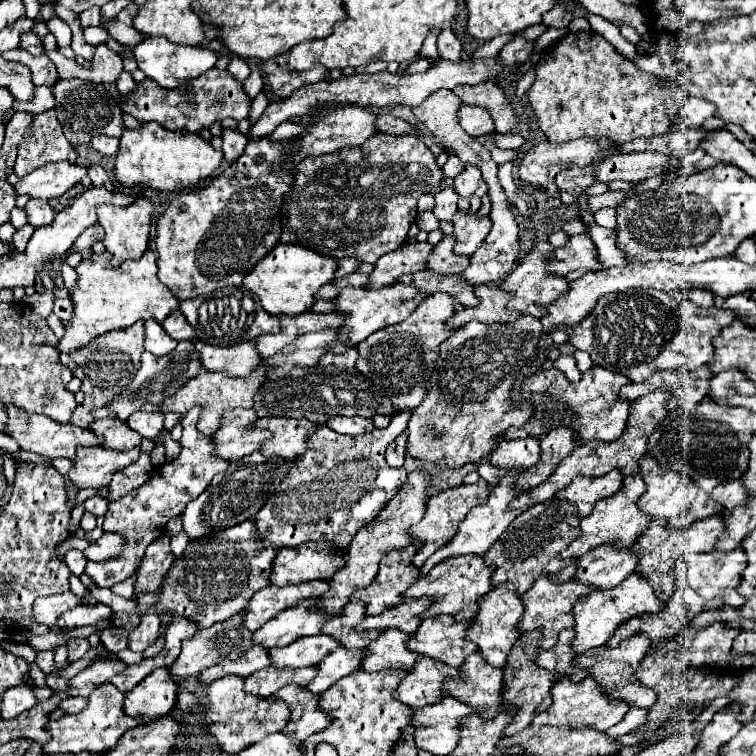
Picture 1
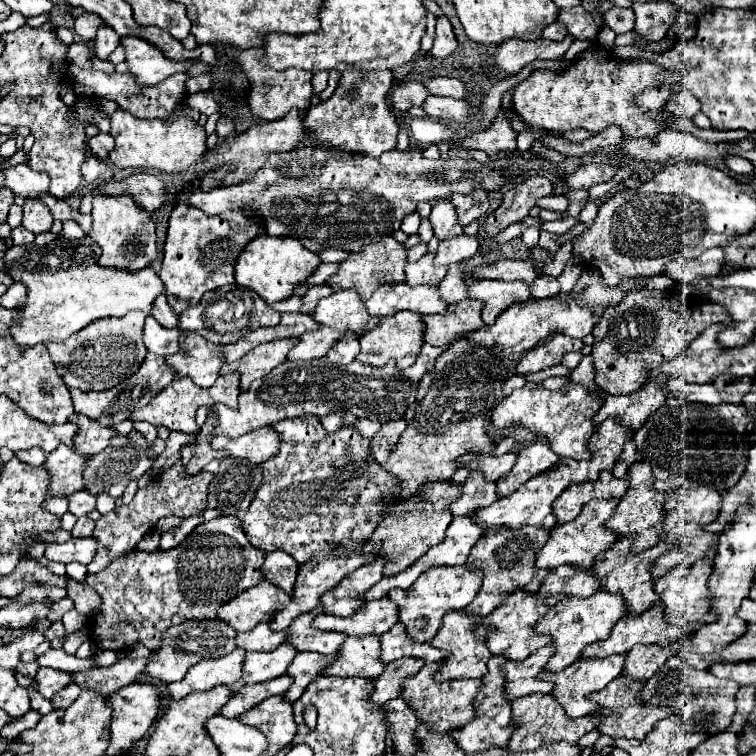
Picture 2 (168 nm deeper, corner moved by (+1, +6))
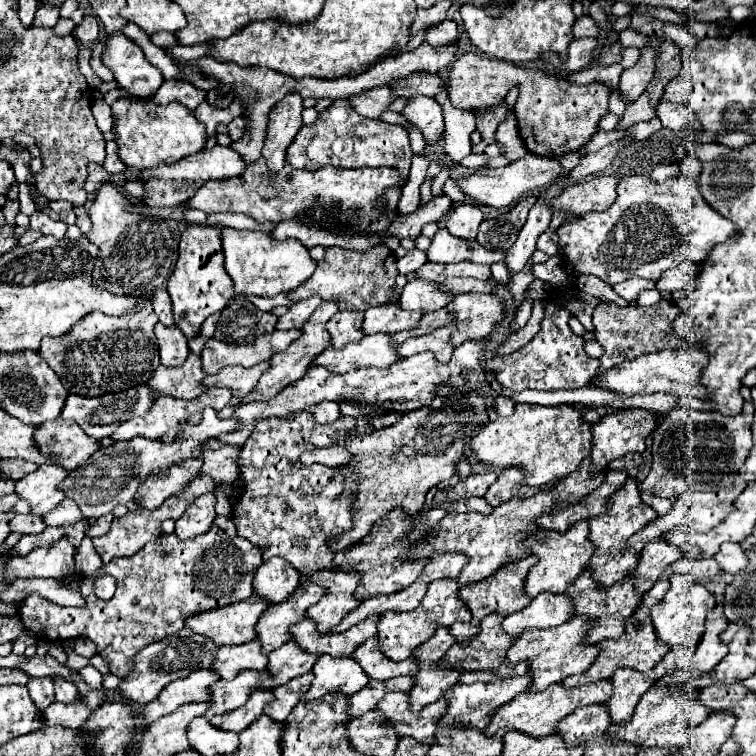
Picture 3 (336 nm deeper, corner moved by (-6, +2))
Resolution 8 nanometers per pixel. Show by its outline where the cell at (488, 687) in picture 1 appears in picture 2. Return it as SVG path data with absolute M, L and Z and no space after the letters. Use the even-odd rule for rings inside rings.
M438 662L434 664L426 664L422 666L422 670L408 678L402 684L402 694L400 698L416 712L416 718L426 724L428 730L434 732L448 732L452 728L460 728L460 724L468 724L468 720L472 720L474 716L474 708L472 708L472 700L476 696L476 692L480 690L480 680L450 680L444 684L436 684L434 682L434 672L436 672Z

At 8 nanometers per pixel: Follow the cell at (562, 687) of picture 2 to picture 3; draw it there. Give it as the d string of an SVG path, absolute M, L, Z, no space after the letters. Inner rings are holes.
M599 680L595 684L583 684L579 688L563 688L561 684L553 684L551 688L543 692L531 692L523 690L519 696L515 696L511 702L507 702L503 708L499 708L491 716L491 724L485 728L485 734L491 736L503 728L507 730L521 730L525 734L531 734L535 738L547 736L555 732L555 724L569 716L575 708L587 706L587 704L597 704L597 702L607 702L611 698L611 680Z

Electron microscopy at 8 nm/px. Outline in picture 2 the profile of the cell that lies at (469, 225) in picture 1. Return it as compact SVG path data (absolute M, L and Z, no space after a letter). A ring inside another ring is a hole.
M452 236L452 240L444 240L444 244L438 246L434 256L434 266L450 266L456 262L464 262L474 258L478 252L478 240L476 236Z

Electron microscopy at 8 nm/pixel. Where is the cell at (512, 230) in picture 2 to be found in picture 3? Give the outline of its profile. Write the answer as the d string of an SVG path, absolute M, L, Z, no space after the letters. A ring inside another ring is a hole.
M447 228L437 230L433 236L433 242L427 250L427 260L429 262L461 262L461 260L471 260L479 264L493 264L493 262L503 261L507 255L504 250L485 250L477 240L459 240L447 232Z

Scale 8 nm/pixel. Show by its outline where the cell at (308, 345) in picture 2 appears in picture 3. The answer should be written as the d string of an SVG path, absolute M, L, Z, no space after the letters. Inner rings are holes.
M323 302L313 312L313 316L309 318L309 322L301 328L303 330L303 336L299 340L295 340L287 350L277 352L277 354L271 356L271 368L259 378L259 384L253 390L255 396L265 396L265 400L269 400L277 392L281 392L287 384L291 384L291 382L295 382L295 380L299 380L299 378L303 378L307 374L307 370L311 368L311 360L315 360L315 356L319 356L319 352L323 352L331 344L331 336L329 336L325 324L327 324L327 320L331 320L331 316L335 312L339 312L339 304L335 304L335 302Z

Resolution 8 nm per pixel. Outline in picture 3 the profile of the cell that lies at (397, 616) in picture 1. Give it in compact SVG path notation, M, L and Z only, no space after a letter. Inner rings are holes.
M369 616L345 632L315 632L311 620L303 620L291 628L293 638L307 652L321 652L329 656L349 656L363 640L377 636L379 616Z

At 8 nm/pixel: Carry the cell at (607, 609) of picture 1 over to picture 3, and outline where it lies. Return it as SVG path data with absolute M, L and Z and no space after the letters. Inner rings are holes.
M575 616L569 622L559 624L555 628L523 632L523 636L519 636L519 640L515 640L515 644L509 648L507 660L509 662L531 660L531 670L529 670L533 676L531 690L533 692L545 690L549 684L561 682L573 674L581 674L593 664L595 652L599 652L599 646L583 644L583 636L587 636L587 628L591 628L591 624L595 624L595 620L587 620L587 616Z

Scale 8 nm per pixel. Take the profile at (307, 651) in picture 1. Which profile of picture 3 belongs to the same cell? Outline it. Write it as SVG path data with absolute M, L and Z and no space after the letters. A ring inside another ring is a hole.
M267 670L239 672L235 680L217 680L211 686L213 700L211 700L211 708L207 710L205 718L211 720L211 716L215 714L225 714L225 712L231 712L243 706L247 702L247 696L251 696L251 692L261 690L259 684L263 684L263 680L267 680Z

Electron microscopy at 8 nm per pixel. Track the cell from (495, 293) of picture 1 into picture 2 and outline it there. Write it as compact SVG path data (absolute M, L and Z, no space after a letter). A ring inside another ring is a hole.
M462 300L460 304L452 304L444 314L422 316L424 322L424 342L432 346L452 344L462 334L470 330L478 330L484 326L480 320L480 304L476 300Z

